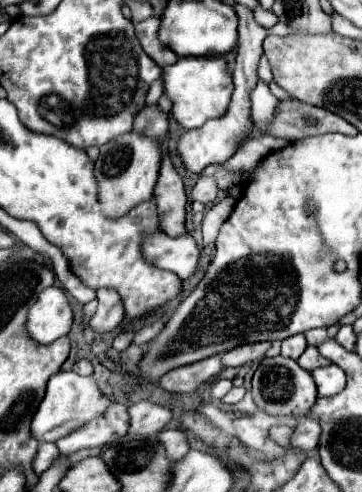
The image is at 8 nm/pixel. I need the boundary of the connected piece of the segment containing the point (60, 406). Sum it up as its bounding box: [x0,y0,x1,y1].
[31,370,109,442]

